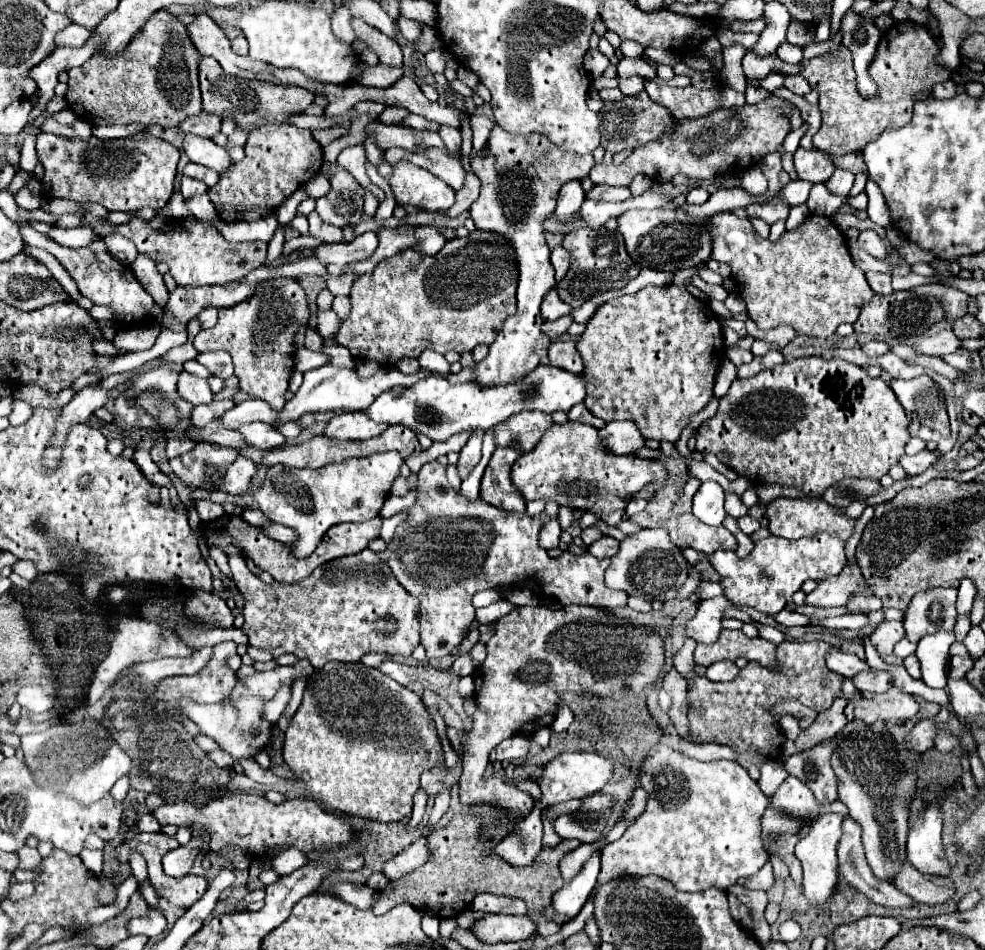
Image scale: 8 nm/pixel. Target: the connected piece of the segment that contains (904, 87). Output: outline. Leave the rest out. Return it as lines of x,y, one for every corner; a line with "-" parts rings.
910,20
894,22
894,26
888,28
886,34
880,38
874,60
870,62
868,74
878,84
878,94
868,100
858,94
852,58
846,46
840,46
836,56
810,58
808,64
800,70
800,76
804,76
808,84
820,94
818,106
822,114
822,126
814,136
814,144
820,144
818,148
822,148
824,144
824,150
828,154
844,156
848,152
862,150
884,130
896,130
908,124
912,118
912,106
916,104
914,94
930,94
934,84
946,82
950,78
950,70
934,62
938,50
940,46
936,44
928,28

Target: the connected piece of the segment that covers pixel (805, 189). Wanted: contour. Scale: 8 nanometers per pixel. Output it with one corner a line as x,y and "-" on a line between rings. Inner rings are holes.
792,180
788,186
782,188
782,192
780,192
778,196
786,198
786,202
788,202
790,206
798,206
798,204
804,204
804,202
808,200
810,188
812,188
810,182
804,182
804,180

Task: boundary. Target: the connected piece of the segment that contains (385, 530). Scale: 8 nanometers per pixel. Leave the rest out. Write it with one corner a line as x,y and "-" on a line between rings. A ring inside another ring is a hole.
400,512
400,514
390,516
390,518
382,518
382,534
380,534
380,538
382,538
382,540
386,540
386,542
388,542
388,540
392,540
396,526
398,526
404,518
406,518
406,512

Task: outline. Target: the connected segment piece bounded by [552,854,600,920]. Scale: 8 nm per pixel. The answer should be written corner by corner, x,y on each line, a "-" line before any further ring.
592,854
592,858
582,866
580,874
574,876
570,884
564,884
564,888
554,894
552,906
556,908
556,912
570,920
576,918
594,890
598,872
600,872
600,854

